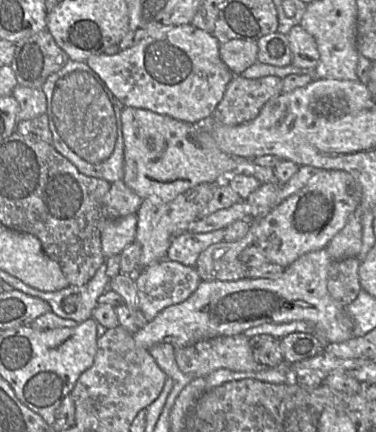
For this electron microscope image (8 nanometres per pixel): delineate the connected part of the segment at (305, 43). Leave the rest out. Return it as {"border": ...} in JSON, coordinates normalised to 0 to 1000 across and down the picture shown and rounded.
{"border":[[[798,56],[777,63],[763,83],[777,118],[771,148],[793,157],[835,160],[851,132],[835,86]]]}

